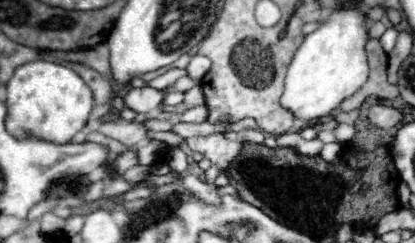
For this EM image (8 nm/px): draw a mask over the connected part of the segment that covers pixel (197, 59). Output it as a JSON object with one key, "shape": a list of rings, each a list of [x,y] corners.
{"shape":[[[196,53],[186,69],[188,69],[188,75],[192,79],[202,79],[208,73],[208,69],[210,69],[210,59],[204,57],[204,55],[200,55],[200,53]]]}

